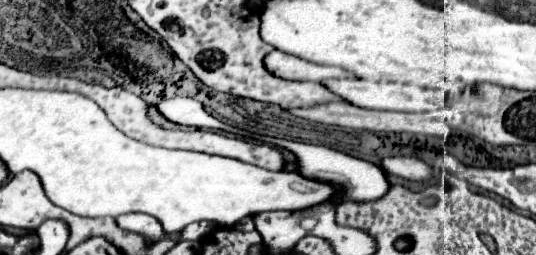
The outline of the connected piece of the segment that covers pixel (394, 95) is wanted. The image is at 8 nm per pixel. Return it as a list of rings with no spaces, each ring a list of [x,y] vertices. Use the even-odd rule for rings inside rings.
[[[340,78],[340,80],[324,80],[324,88],[332,94],[340,96],[344,102],[366,108],[366,110],[394,110],[394,112],[426,112],[438,110],[444,104],[444,94],[432,88],[420,88],[414,84],[396,84],[396,82],[370,82],[358,78]]]

